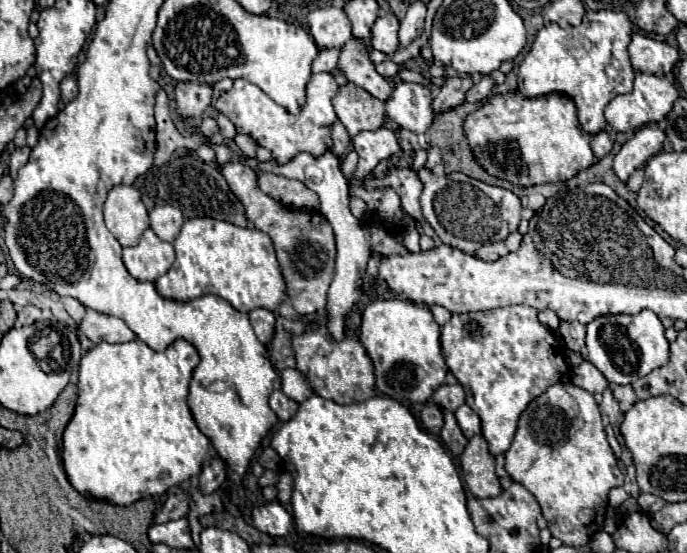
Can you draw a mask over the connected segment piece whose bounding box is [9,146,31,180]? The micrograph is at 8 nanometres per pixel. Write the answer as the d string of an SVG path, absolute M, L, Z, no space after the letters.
M27 146L17 148L12 152L10 156L9 175L12 179L16 179L18 176L18 168L24 166L24 162L27 162L31 154L31 149Z

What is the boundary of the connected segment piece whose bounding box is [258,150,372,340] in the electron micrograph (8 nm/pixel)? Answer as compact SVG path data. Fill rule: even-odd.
M330 150L324 152L322 156L312 156L312 154L302 152L284 166L274 164L274 162L264 162L264 164L258 164L258 170L266 170L266 172L282 174L282 176L288 176L288 178L296 178L320 196L320 212L330 222L330 226L334 228L336 248L338 248L336 272L334 272L334 280L332 280L330 290L328 290L328 306L326 306L326 310L328 310L328 332L330 332L332 340L344 340L346 318L348 318L352 306L362 296L362 278L364 278L366 262L372 256L372 252L370 252L370 234L368 234L366 226L358 218L354 218L352 212L350 212L348 180L340 172L340 160Z

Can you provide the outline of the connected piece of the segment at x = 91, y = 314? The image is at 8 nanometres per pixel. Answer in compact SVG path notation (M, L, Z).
M86 310L84 320L80 322L80 330L92 342L132 342L136 334L116 316L108 316L96 310Z

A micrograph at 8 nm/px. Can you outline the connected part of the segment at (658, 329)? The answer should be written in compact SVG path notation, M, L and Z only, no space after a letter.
M642 310L640 314L610 314L600 316L588 324L586 334L588 360L604 374L610 384L632 384L638 378L650 374L668 362L670 344L664 336L664 326L652 310Z

